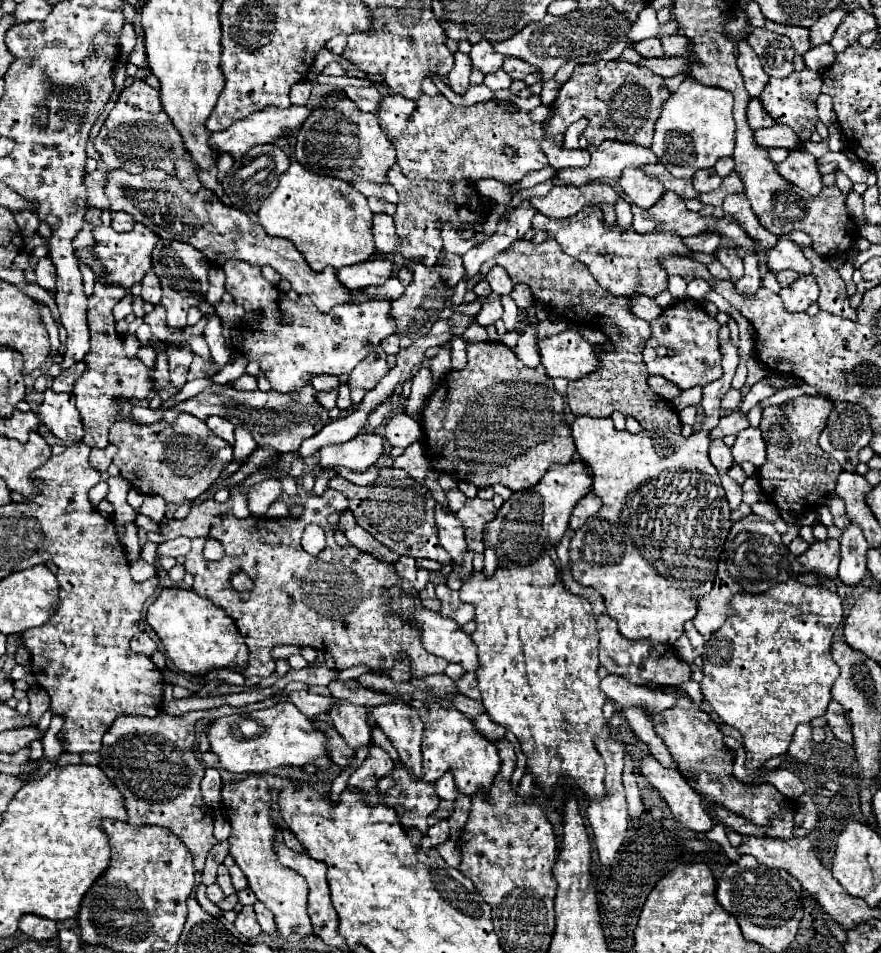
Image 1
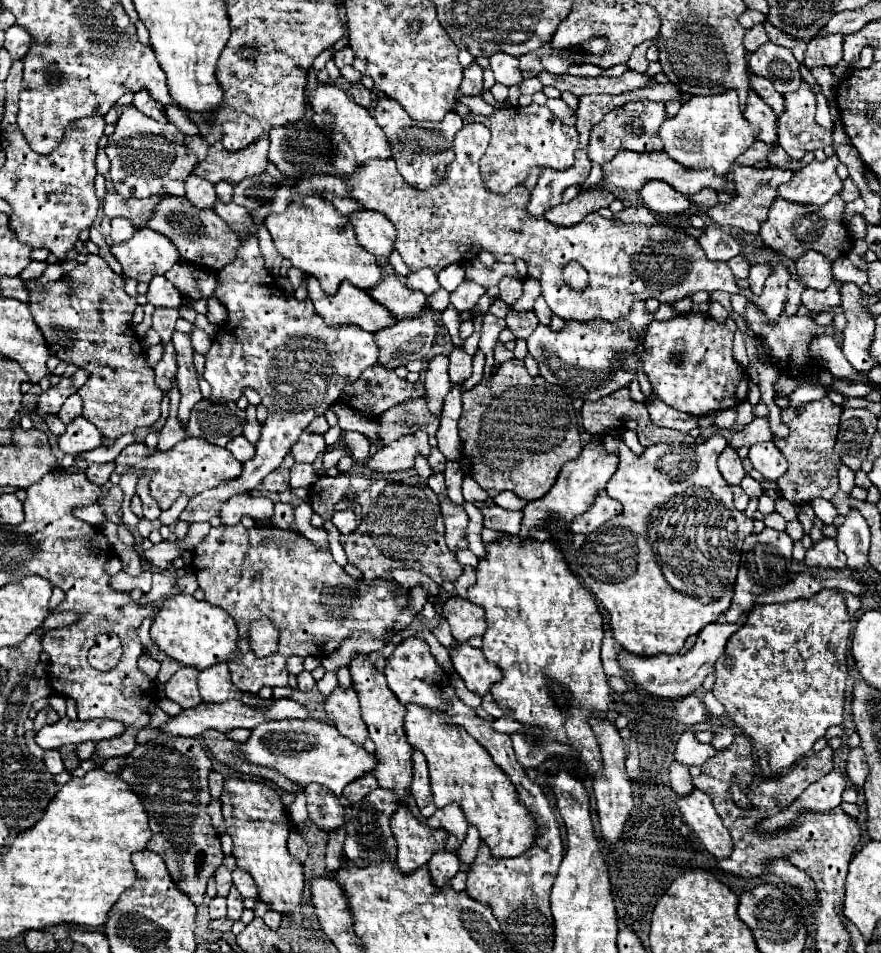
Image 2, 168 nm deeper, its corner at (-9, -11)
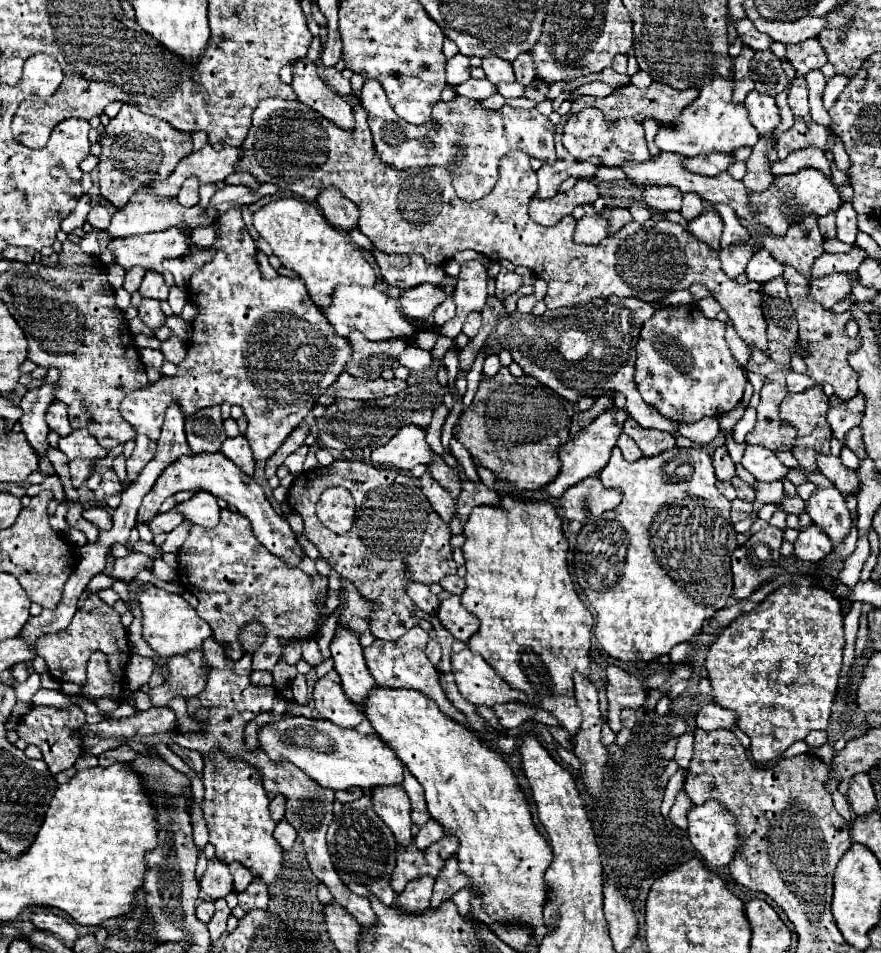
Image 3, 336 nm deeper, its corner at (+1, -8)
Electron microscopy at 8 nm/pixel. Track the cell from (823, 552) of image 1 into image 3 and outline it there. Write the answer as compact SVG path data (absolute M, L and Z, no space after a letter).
M817 526L803 528L795 542L795 556L805 562L819 562L833 552L833 544Z

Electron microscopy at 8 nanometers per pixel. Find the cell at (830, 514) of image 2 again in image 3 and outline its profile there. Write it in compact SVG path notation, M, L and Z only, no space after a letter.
M749 446L745 448L743 460L741 460L743 468L749 470L759 482L773 482L773 480L783 480L785 482L785 494L787 496L797 496L795 484L791 484L785 478L787 466L781 464L781 460L777 458L777 454L769 448L761 448L761 446Z

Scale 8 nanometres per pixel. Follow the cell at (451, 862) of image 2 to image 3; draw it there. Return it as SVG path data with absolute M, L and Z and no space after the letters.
M427 874L409 882L407 888L397 896L399 908L403 908L405 912L423 912L423 910L427 910L429 900L431 900L431 892L433 892L433 884L435 884L435 880Z

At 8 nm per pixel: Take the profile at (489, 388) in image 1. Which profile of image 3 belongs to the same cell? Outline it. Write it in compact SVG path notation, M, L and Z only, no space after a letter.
M501 366L495 376L483 376L475 400L465 408L453 428L453 436L471 452L473 462L489 468L499 480L511 484L513 492L539 490L549 484L559 472L559 448L569 440L569 426L573 418L573 404L557 396L551 388L543 386L539 380L521 376L515 378L507 366Z

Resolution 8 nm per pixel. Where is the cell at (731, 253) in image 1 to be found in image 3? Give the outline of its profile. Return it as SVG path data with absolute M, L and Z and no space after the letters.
M733 244L733 246L719 250L721 268L729 278L737 278L739 274L743 274L751 256L753 256L753 252L751 252L749 244Z

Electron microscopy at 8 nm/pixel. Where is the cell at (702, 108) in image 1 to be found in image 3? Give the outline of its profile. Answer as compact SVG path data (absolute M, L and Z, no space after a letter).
M715 76L707 86L701 88L699 96L681 110L681 116L677 118L677 124L671 124L667 128L659 128L655 136L655 144L659 150L683 154L683 156L699 156L699 154L713 154L713 152L733 152L741 146L755 146L759 136L757 128L749 124L749 116L745 112L743 104L731 102L733 92L733 80L725 80L721 76Z

